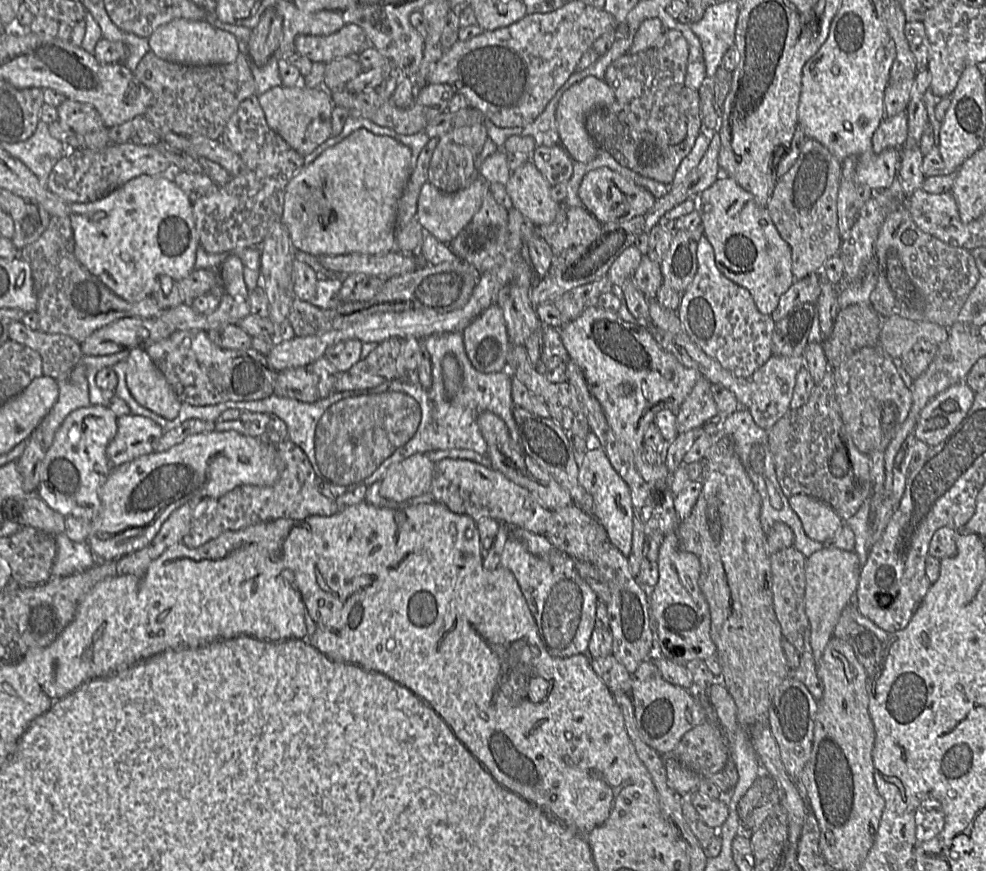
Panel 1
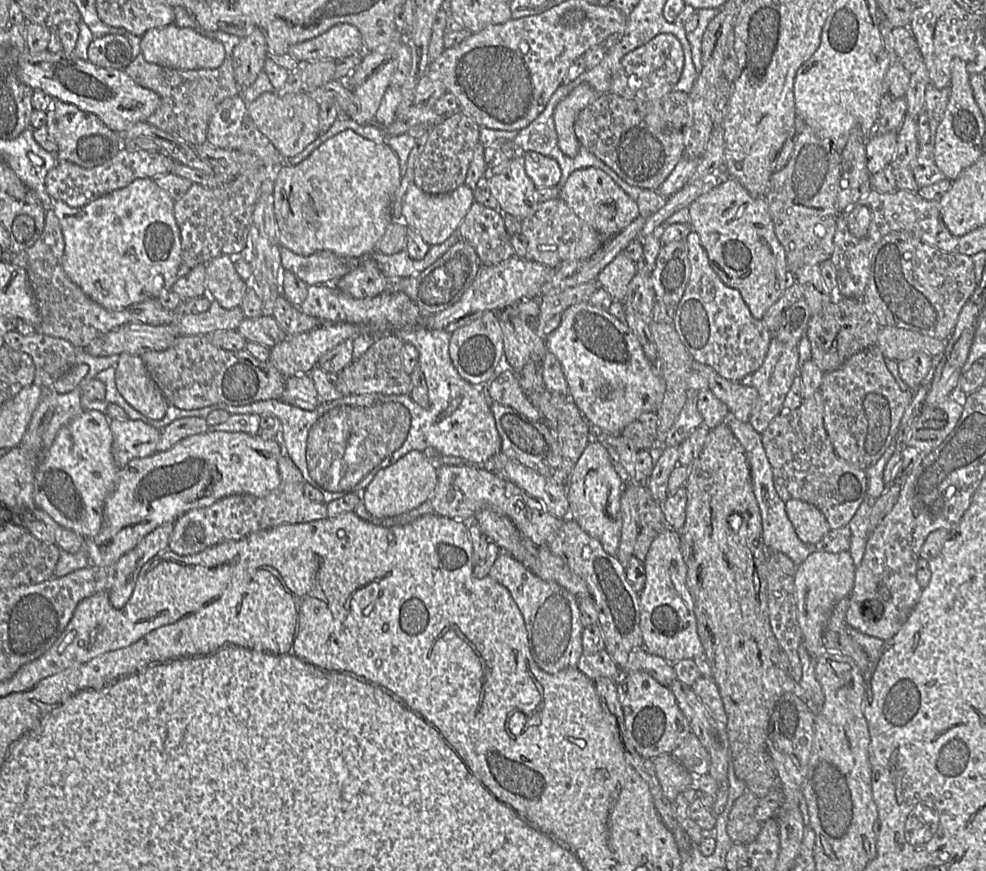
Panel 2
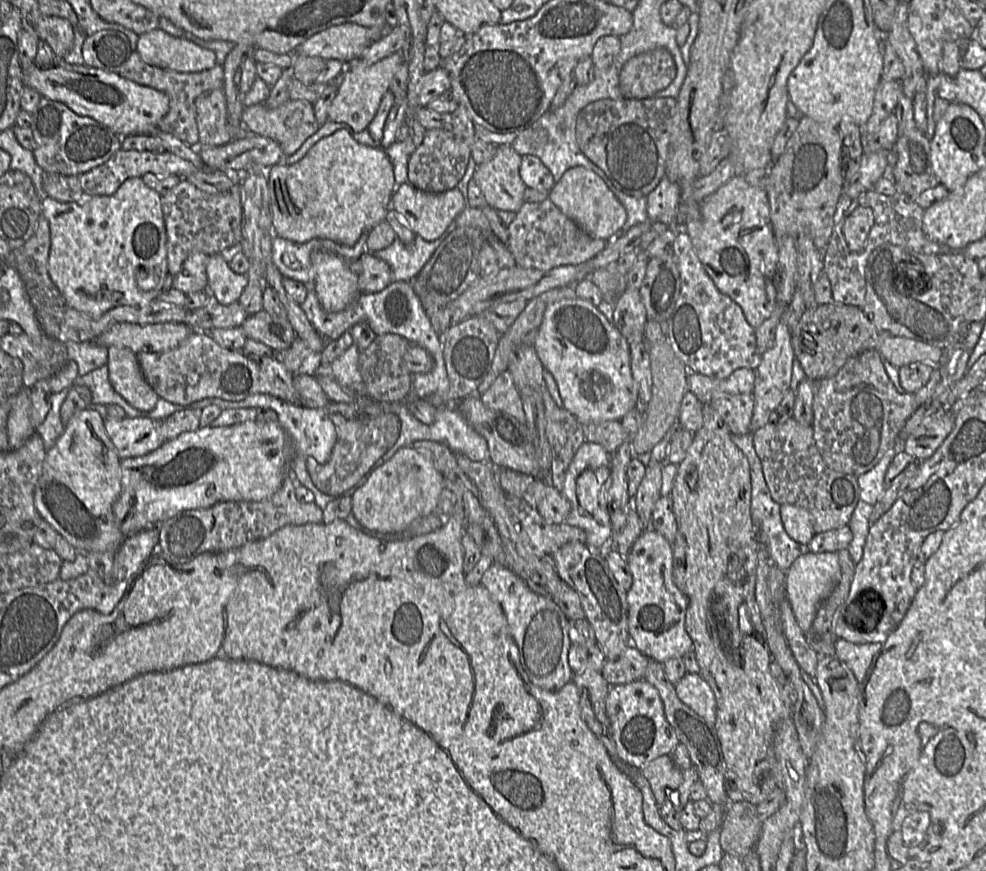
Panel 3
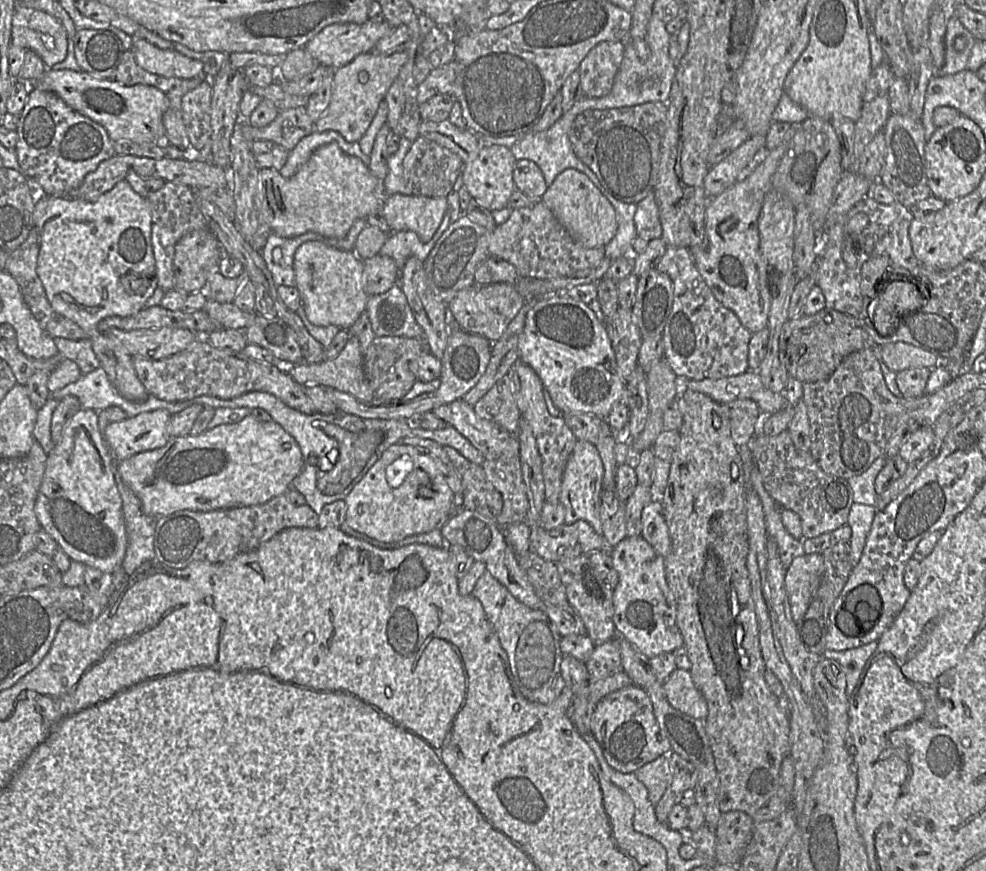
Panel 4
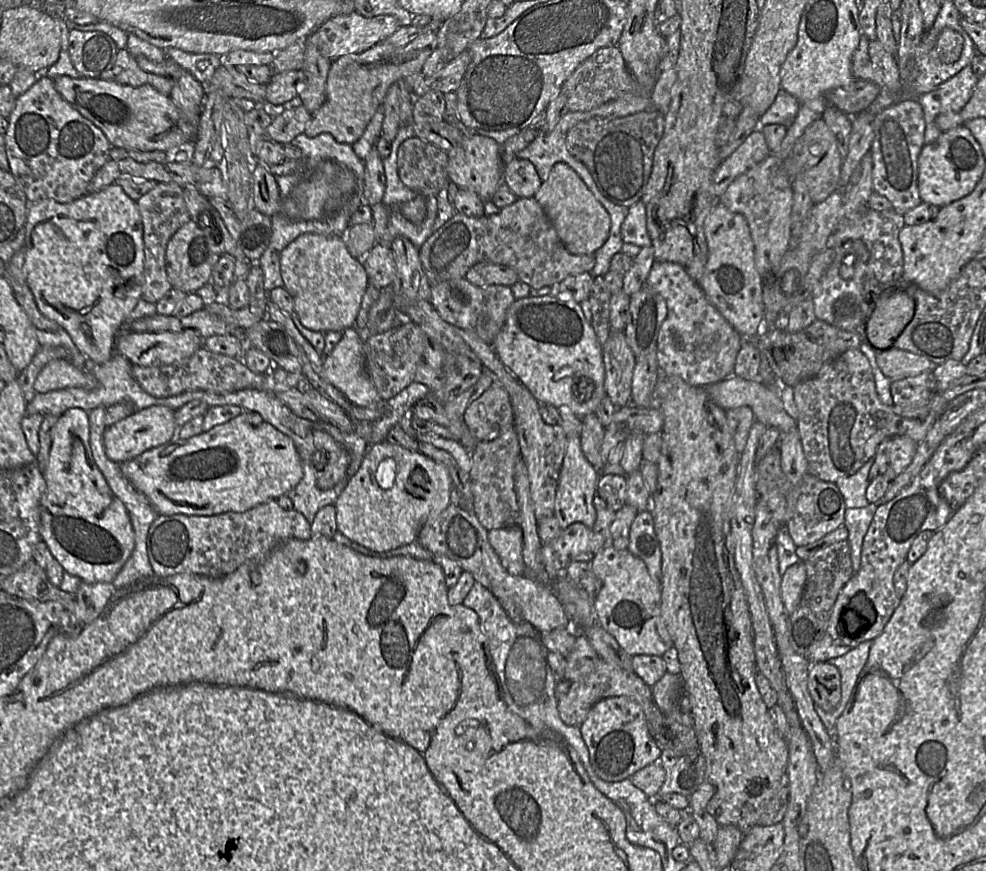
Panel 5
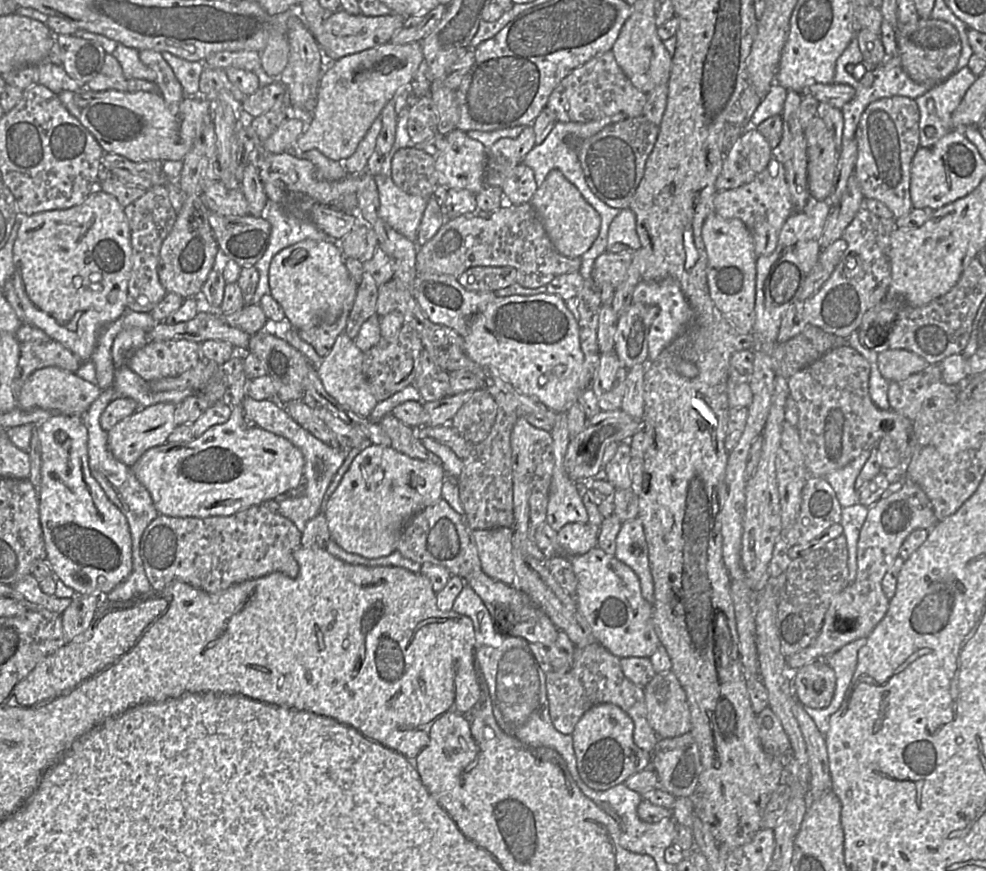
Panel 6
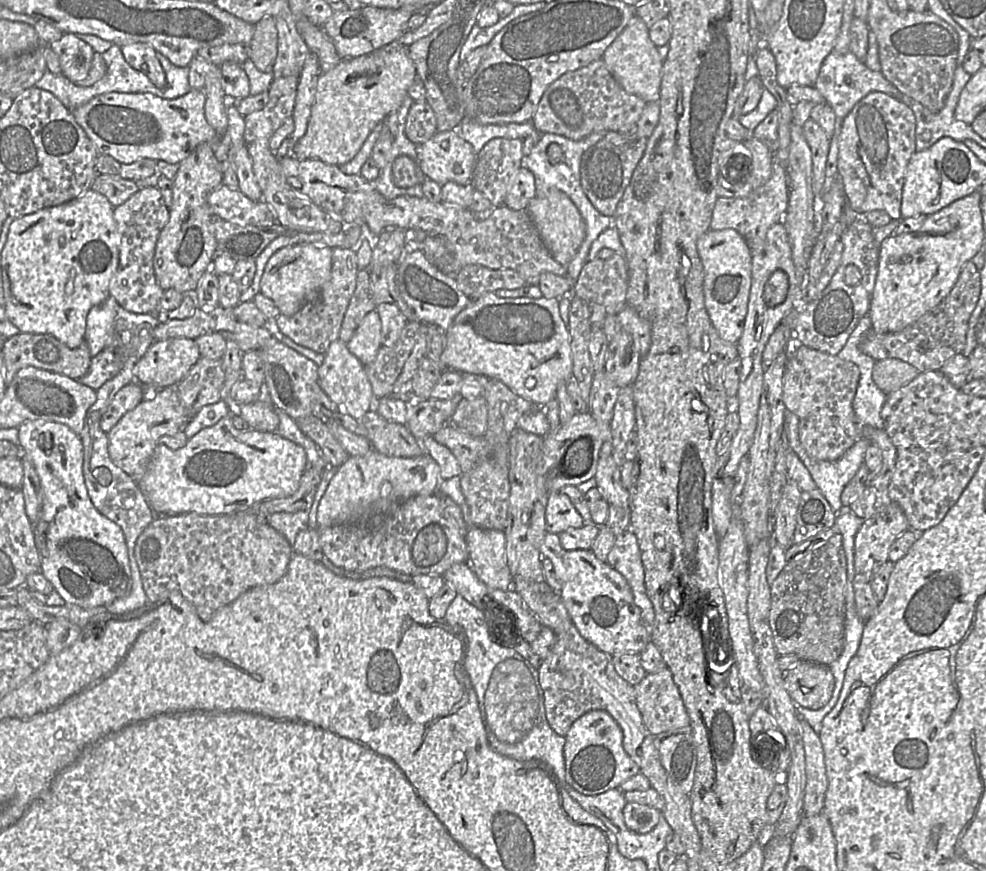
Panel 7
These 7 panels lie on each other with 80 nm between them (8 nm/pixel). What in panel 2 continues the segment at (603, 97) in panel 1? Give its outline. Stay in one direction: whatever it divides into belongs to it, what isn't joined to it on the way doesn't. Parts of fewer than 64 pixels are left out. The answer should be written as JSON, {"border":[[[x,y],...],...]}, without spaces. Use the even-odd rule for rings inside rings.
{"border":[[[580,85],[558,104],[554,112],[555,128],[560,149],[569,157],[575,157],[581,145],[575,135],[574,124],[578,114],[601,94],[589,85]]]}

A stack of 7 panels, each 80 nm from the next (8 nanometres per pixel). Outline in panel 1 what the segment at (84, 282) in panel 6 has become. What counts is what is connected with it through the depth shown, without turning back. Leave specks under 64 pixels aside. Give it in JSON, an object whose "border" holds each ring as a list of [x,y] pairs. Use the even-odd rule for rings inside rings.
{"border":[[[171,173],[158,176],[140,175],[101,199],[69,204],[76,259],[112,292],[128,302],[154,295],[160,279],[171,279],[179,283],[195,270],[199,235],[193,217],[193,200],[173,182]],[[130,350],[126,361],[126,384],[135,400],[159,416],[176,418],[182,402],[146,350]]]}

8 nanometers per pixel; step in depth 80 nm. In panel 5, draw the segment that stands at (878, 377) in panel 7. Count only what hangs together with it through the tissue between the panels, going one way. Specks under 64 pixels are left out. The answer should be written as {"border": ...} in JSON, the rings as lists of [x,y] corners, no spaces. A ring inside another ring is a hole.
{"border":[[[892,346],[880,350],[877,354],[876,362],[883,375],[892,380],[892,382],[919,375],[925,371],[931,371],[938,366],[924,356]]]}

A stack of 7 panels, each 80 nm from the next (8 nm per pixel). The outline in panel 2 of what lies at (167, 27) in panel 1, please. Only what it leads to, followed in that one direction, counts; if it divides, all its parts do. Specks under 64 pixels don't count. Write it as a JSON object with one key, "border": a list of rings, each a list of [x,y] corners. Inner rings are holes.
{"border":[[[174,23],[148,30],[141,36],[140,48],[146,61],[181,70],[213,69],[225,60],[225,49],[220,41],[203,35],[198,28],[179,27]]]}

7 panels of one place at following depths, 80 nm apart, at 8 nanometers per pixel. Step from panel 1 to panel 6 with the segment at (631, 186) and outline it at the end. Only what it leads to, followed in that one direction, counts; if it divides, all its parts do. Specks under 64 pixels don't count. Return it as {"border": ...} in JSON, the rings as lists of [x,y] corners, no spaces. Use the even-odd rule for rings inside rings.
{"border":[[[557,169],[548,174],[546,180],[530,200],[530,204],[538,215],[555,249],[567,258],[581,257],[599,235],[600,215],[583,198],[579,190]]]}

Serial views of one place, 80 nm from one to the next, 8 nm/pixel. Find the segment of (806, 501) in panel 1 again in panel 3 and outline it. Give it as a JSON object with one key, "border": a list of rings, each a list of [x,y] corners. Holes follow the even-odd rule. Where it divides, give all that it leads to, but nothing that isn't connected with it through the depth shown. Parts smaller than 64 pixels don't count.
{"border":[[[792,504],[781,505],[781,520],[787,534],[796,542],[808,544],[816,535],[812,516],[803,507]]]}

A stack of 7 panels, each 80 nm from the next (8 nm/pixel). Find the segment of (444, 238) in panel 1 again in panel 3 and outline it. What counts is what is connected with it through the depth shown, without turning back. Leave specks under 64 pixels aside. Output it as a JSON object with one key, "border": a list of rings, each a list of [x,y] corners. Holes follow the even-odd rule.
{"border":[[[409,182],[397,186],[390,204],[390,209],[400,214],[408,227],[427,242],[438,239],[465,207],[466,200],[456,187],[442,193],[429,193],[415,188]]]}

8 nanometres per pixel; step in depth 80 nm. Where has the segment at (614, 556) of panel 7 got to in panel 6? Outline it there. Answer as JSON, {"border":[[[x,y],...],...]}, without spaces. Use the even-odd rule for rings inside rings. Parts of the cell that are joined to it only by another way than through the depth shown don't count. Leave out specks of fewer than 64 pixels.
{"border":[[[637,517],[623,523],[616,539],[614,556],[636,573],[643,598],[654,606],[654,583],[648,545],[643,524]]]}

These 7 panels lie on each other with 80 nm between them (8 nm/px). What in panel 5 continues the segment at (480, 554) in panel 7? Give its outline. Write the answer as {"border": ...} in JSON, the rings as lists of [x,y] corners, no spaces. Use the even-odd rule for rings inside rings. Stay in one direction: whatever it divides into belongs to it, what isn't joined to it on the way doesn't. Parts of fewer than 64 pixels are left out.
{"border":[[[515,524],[489,530],[488,540],[503,567],[512,575],[523,575],[523,530]]]}

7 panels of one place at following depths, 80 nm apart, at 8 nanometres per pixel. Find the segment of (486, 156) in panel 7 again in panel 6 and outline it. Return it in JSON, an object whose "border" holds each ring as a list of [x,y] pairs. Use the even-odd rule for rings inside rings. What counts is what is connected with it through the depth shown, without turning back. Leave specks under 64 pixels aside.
{"border":[[[532,125],[525,127],[516,138],[502,138],[487,149],[484,174],[485,187],[502,188],[509,175],[526,154],[535,146],[535,133]]]}

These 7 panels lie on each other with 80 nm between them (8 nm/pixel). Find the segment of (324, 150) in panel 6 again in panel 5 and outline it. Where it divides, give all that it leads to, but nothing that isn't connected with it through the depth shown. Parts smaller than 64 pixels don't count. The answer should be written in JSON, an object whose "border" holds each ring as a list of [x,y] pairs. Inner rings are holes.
{"border":[[[433,29],[400,48],[381,42],[364,52],[348,54],[331,62],[326,81],[326,100],[313,114],[304,132],[306,136],[312,138],[329,133],[337,142],[353,145],[382,105],[389,88],[399,79],[420,72],[437,46],[438,37],[436,29]]]}

